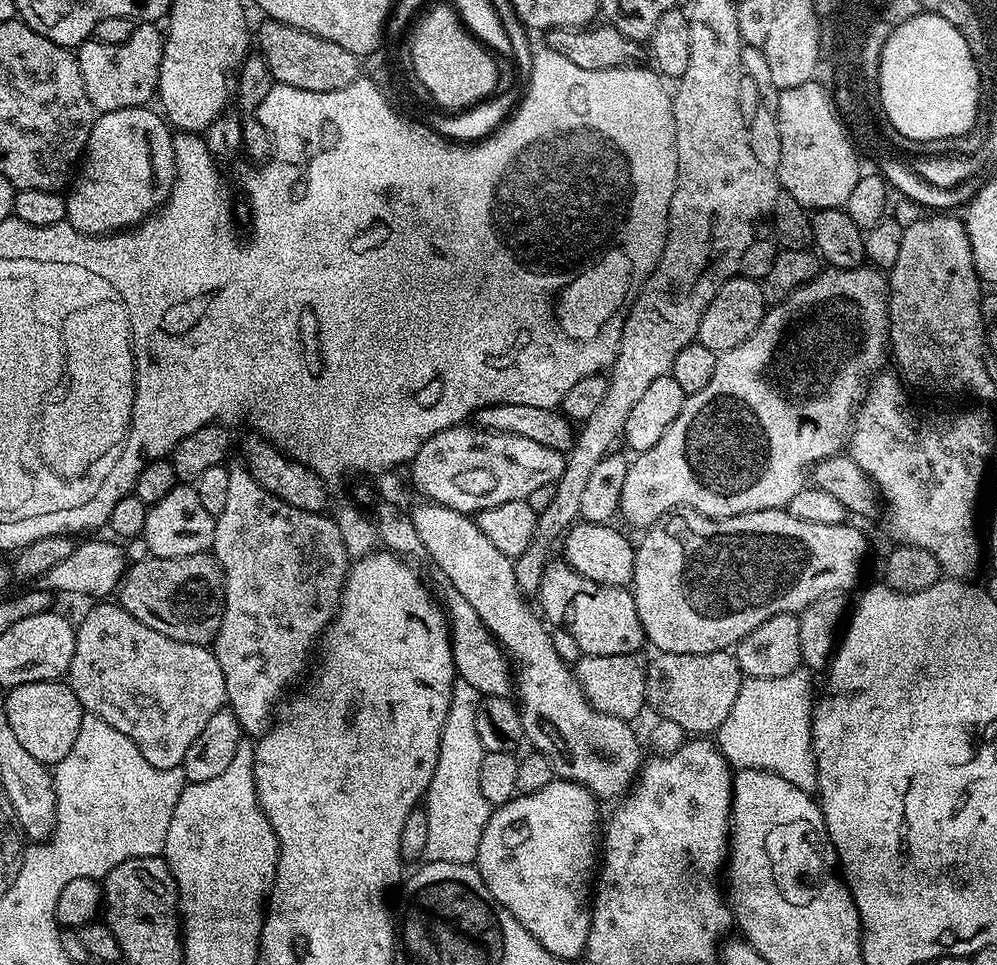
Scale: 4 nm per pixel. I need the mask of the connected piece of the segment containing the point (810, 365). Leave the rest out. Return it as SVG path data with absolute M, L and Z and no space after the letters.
M872 266L829 267L827 270L821 271L820 275L814 277L809 284L804 284L784 297L783 300L773 303L765 311L762 322L756 327L754 334L750 334L750 338L746 342L742 342L734 350L719 353L710 382L706 382L706 386L702 386L702 390L698 390L698 394L685 396L684 405L678 418L674 418L674 422L670 422L670 430L666 430L666 434L662 434L662 438L658 438L655 446L650 446L650 450L639 453L635 457L636 460L633 459L629 463L626 482L622 485L622 502L620 503L622 520L640 528L639 530L647 530L657 520L661 520L663 516L677 510L701 512L703 516L713 516L715 520L721 520L738 514L750 514L758 510L787 509L790 498L794 498L794 494L798 494L798 490L805 488L808 469L821 460L839 456L845 451L856 409L864 400L864 394L872 382L872 377L885 367L884 356L886 360L889 348L888 281L885 273Z

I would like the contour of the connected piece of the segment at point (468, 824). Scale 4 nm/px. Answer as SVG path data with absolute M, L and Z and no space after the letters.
M457 678L452 683L450 710L442 726L438 766L434 766L434 778L430 778L426 797L430 838L426 838L424 856L437 864L472 864L494 811L493 805L482 798L478 782L485 754L482 738L478 738L478 706L481 699L480 692L474 690L470 682Z

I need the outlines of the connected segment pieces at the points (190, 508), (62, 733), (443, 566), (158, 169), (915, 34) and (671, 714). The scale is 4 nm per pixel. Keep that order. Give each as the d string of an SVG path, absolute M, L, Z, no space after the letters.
M178 482L166 498L149 507L142 543L149 548L147 551L151 555L158 558L186 558L190 554L209 551L214 542L215 529L216 517L202 507L195 487Z
M55 680L30 682L11 689L5 695L5 708L9 726L23 749L47 766L55 766L74 750L74 738L78 738L78 726L82 726L86 714L67 683Z
M420 502L416 509L411 509L410 515L414 530L418 530L418 538L422 538L427 559L432 559L445 576L443 579L452 584L454 590L458 590L458 594L462 594L462 598L470 602L470 606L474 606L478 618L486 622L492 636L504 649L514 677L514 692L517 692L515 695L518 697L525 741L552 763L553 773L559 779L579 784L601 801L608 800L611 796L623 797L640 775L640 740L629 721L602 714L594 710L594 706L590 706L586 694L576 682L575 671L565 660L558 658L549 625L533 605L533 609L528 605L531 604L529 597L520 591L518 578L514 578L513 557L502 554L502 550L498 550L498 546L494 546L494 542L490 542L490 538L482 534L482 530L469 513L450 510L441 504Z
M151 107L127 108L126 110L110 110L109 112L101 112L96 117L96 121L92 124L90 130L90 138L88 144L84 147L82 159L78 164L78 171L75 173L74 179L71 181L70 187L66 192L66 223L74 226L74 230L78 230L81 236L106 236L113 232L122 232L129 228L135 228L141 220L148 219L165 201L171 193L171 188L175 184L175 158L174 146L172 145L173 129L170 127L167 119L159 111L151 112Z
M920 12L917 16L910 18L908 21L902 22L886 39L888 48L882 50L882 68L884 74L882 76L882 92L889 103L889 122L897 129L900 134L906 134L912 140L948 140L951 138L951 132L956 132L957 137L967 136L975 127L976 118L981 110L981 90L980 76L977 68L977 61L972 56L971 48L968 45L969 39L965 37L950 22L946 22L946 18L942 18L933 12Z
M731 651L711 652L710 654L670 654L661 652L647 661L646 704L653 708L659 719L678 722L685 734L712 734L726 722L726 714L734 707L734 698L742 683L742 673L735 655Z

